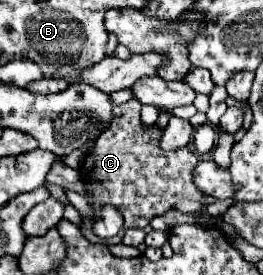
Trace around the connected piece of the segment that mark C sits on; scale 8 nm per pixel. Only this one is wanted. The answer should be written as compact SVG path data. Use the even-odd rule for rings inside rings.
M128 100L120 106L114 106L112 108L114 118L112 118L110 128L96 138L94 148L84 156L84 160L80 164L80 176L84 180L84 188L86 188L86 192L92 194L92 198L88 200L90 206L94 206L98 202L112 202L124 216L124 228L148 226L154 216L170 210L176 204L176 200L180 200L180 198L196 198L198 202L204 200L204 196L198 194L198 190L192 182L192 170L198 164L198 156L190 148L180 148L174 152L160 150L158 138L162 132L156 126L150 126L148 130L142 128L140 108L142 106L136 100Z

